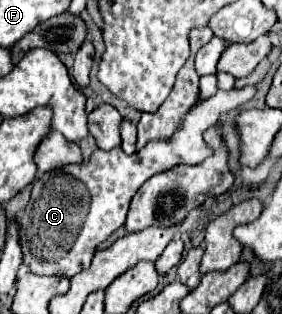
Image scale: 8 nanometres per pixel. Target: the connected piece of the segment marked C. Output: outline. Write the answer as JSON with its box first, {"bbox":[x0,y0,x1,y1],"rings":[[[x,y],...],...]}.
{"bbox":[20,85,254,277],"rings":[[[254,85],[218,91],[216,95],[198,103],[190,111],[190,117],[184,117],[172,141],[144,145],[132,155],[126,155],[122,147],[114,147],[110,151],[96,149],[90,161],[84,161],[82,165],[54,169],[34,181],[32,199],[26,205],[24,213],[20,213],[22,253],[24,263],[30,267],[30,271],[36,275],[72,277],[78,271],[86,269],[94,257],[96,247],[126,223],[130,201],[140,185],[148,181],[154,173],[166,171],[174,165],[204,161],[212,153],[212,149],[202,141],[204,129],[214,125],[222,113],[244,105],[254,95]]]}

